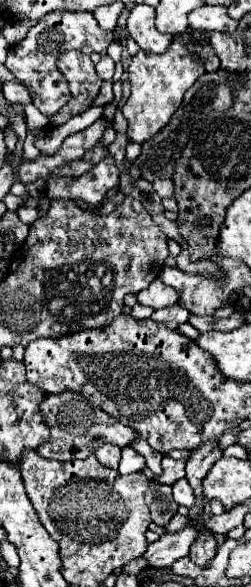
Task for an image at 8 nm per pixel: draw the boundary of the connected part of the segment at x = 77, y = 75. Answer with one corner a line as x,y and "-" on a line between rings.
77,50
63,52
63,56
59,56
59,64
55,66
59,68
59,72
63,72
65,80
69,82
71,100
55,116
49,118
49,126
53,128
65,124
69,118
91,108
103,84
103,80
95,72
93,60
83,52

